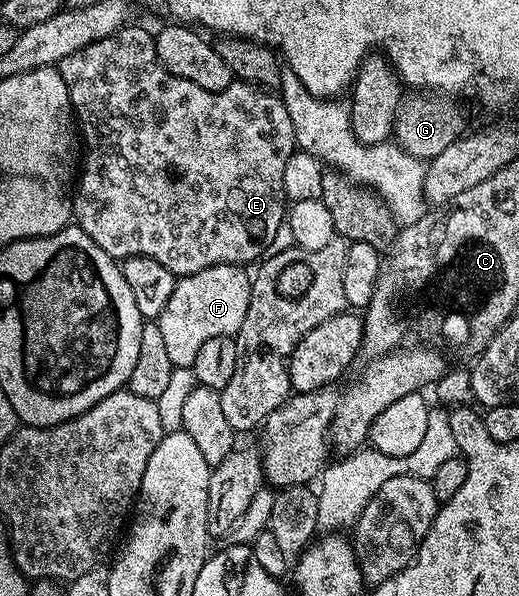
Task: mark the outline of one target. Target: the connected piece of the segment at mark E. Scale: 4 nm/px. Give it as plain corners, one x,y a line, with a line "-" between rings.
133,27
116,31
96,43
88,43
88,47
78,49
63,59
57,66
57,71
68,87
70,108
80,126
81,140
82,137
86,140
86,166
83,169
81,166
80,169
80,180
77,182
76,196
72,201
72,213
84,235
88,235
88,239
92,239
92,243
96,243
100,251
115,259
136,255
151,257
156,259
156,263
168,267
168,271
172,271
175,278
187,277
213,265
237,265
254,260
257,262
263,256
276,229
284,222
284,214
288,209
284,191
284,167
296,151
292,118
289,117
281,96
237,79
231,81
230,86
219,93
204,91
204,87
196,87
196,83
188,83
188,79
180,79
167,71
158,61
154,33

